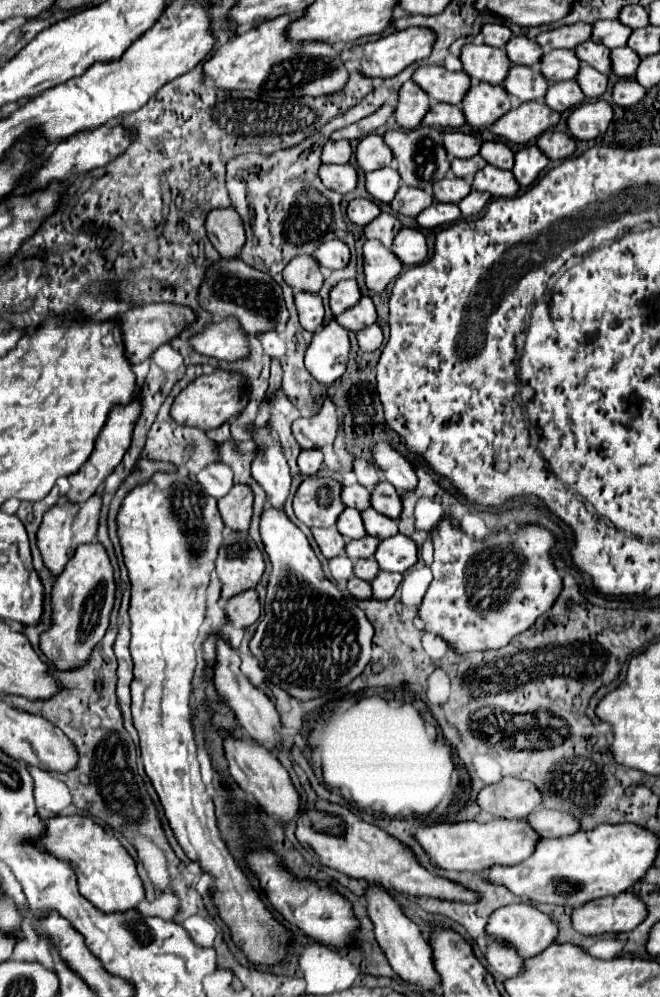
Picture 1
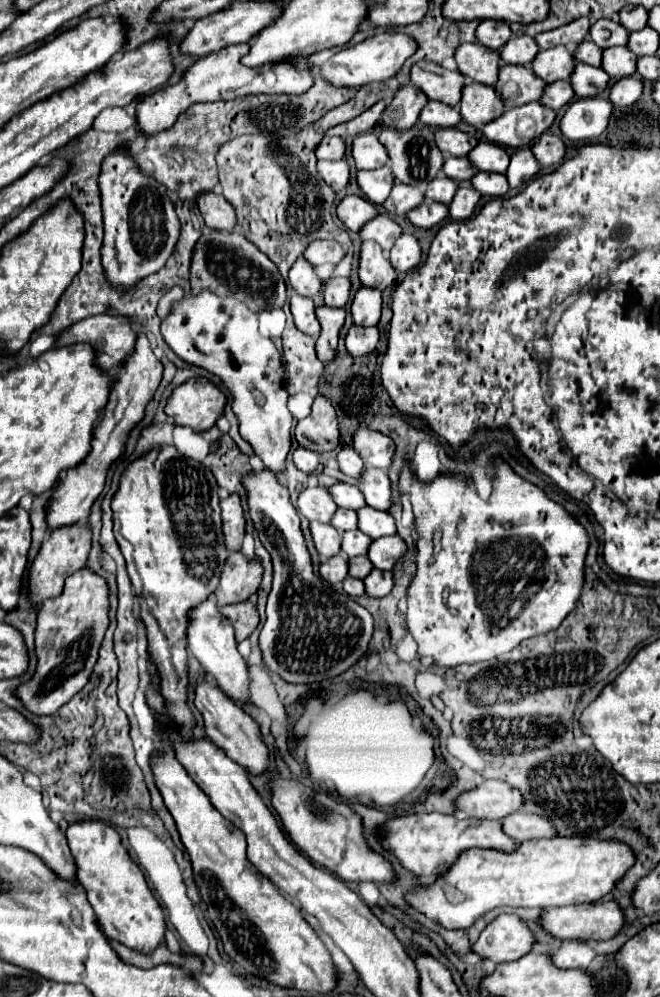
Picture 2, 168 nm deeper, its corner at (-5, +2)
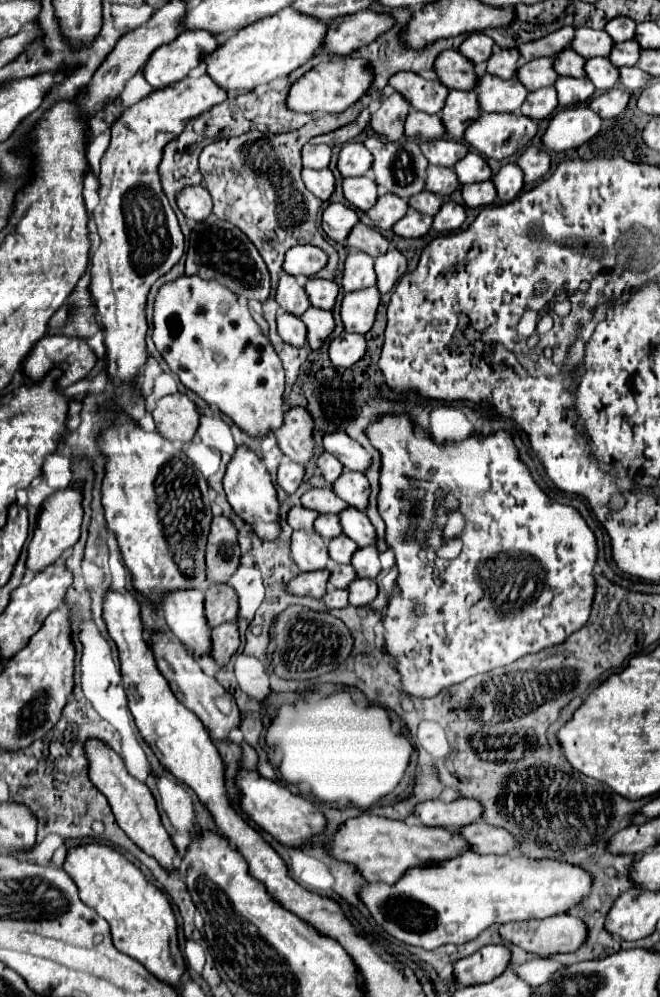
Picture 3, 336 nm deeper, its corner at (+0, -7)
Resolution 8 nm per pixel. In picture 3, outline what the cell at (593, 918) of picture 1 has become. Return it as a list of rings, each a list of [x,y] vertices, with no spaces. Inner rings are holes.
[[[566,913],[548,919],[504,923],[498,931],[510,943],[516,943],[528,953],[536,953],[540,957],[572,953],[586,939],[586,923]]]

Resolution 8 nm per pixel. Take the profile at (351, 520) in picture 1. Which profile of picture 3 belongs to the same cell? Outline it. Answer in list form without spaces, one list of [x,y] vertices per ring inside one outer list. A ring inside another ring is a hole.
[[[324,513],[316,519],[314,529],[324,537],[324,539],[334,539],[336,535],[342,533],[342,525],[338,523],[338,515],[332,513]]]

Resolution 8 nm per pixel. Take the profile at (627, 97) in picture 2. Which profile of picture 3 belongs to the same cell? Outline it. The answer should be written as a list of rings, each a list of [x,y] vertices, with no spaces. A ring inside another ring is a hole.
[[[616,87],[616,89],[610,89],[602,95],[598,95],[596,99],[592,99],[590,109],[594,113],[602,115],[602,119],[612,119],[612,117],[620,115],[626,109],[628,101],[630,101],[630,93]]]

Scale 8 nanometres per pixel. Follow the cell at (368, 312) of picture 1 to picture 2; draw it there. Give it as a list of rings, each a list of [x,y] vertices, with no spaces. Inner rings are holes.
[[[361,286],[351,300],[351,316],[357,326],[377,326],[381,316],[381,290]]]

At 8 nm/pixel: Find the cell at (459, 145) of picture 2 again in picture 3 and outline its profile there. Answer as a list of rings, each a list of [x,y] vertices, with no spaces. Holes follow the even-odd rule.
[[[432,139],[420,143],[422,153],[426,155],[428,163],[442,165],[442,167],[454,167],[466,153],[466,145],[452,139]]]

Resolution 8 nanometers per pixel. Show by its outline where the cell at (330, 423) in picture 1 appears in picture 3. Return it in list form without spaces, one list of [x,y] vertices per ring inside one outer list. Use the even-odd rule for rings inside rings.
[[[292,407],[286,411],[284,425],[276,431],[278,443],[286,457],[306,465],[314,457],[314,419],[304,407]]]

